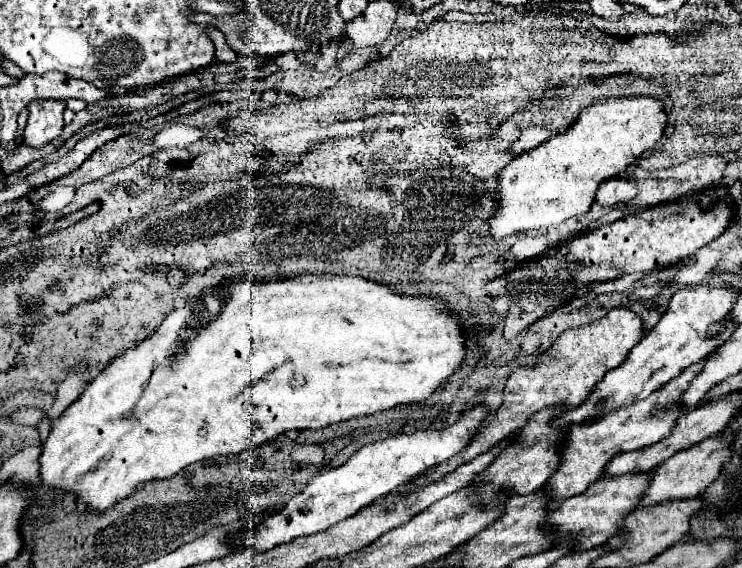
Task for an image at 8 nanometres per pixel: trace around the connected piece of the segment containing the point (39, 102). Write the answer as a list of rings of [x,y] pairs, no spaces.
[[[34,99],[26,107],[30,111],[28,125],[24,129],[24,143],[30,147],[42,147],[62,133],[66,101],[62,99]]]

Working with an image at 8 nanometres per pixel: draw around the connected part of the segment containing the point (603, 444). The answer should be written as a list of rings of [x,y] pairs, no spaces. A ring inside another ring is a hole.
[[[698,361],[692,367],[684,369],[678,377],[670,379],[664,387],[656,389],[650,397],[640,399],[628,407],[618,407],[616,411],[608,411],[600,421],[590,423],[590,425],[576,425],[570,429],[568,439],[562,449],[562,467],[554,477],[548,479],[546,489],[554,499],[566,499],[574,497],[578,493],[584,493],[594,481],[604,477],[604,469],[608,461],[620,453],[626,451],[636,451],[642,447],[648,447],[664,437],[668,437],[684,413],[684,393],[692,383],[692,377],[704,369],[706,361]]]

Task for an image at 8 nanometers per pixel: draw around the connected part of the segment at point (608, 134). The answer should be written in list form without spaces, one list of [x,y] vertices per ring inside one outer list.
[[[608,97],[586,107],[566,133],[522,153],[498,173],[496,209],[488,217],[490,237],[498,241],[520,231],[550,229],[574,215],[584,215],[598,185],[650,149],[662,137],[664,125],[662,103],[650,97]]]

